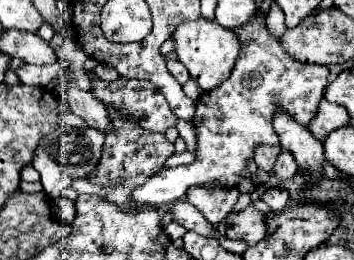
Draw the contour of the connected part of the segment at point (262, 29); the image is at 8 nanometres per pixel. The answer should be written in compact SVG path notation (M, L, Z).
M257 16L253 22L249 22L247 26L235 30L235 34L241 40L241 54L237 56L235 68L231 70L231 76L217 86L211 92L203 92L197 100L197 112L193 118L193 126L197 130L197 160L189 166L175 166L175 168L165 168L159 174L151 176L143 186L137 186L131 192L131 202L135 204L151 204L155 208L161 206L169 206L175 200L179 200L185 190L193 184L205 184L205 182L225 182L225 184L237 184L241 180L241 172L247 168L245 162L253 156L253 148L257 144L279 144L279 138L273 130L271 124L271 116L275 112L275 108L283 108L287 114L291 114L297 122L301 122L303 126L309 124L309 120L315 116L317 106L323 98L323 90L327 86L327 76L329 76L329 68L327 66L317 66L317 64L303 64L297 62L293 58L289 58L279 40L275 40L269 32L265 22Z

